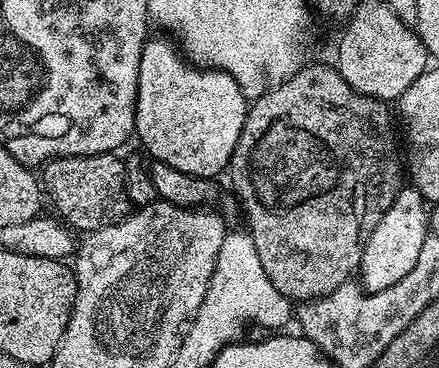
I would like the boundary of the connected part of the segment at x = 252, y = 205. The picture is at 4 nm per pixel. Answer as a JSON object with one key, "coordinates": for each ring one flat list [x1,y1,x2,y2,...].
{"coordinates":[[305,63,303,67,299,68,293,76,288,80,283,80,279,84,271,87,268,91,261,94,261,96,255,97,248,105,248,113,246,114,246,122,242,126,242,134,238,138,238,146,234,146,234,154,232,155,232,162,230,165,230,173,232,172,232,188,236,191,236,196,240,199,240,208,244,211,244,220,246,225,246,231,251,236,254,242,254,250,258,250,258,258,262,262,262,270,266,270,266,278,270,278,270,282,274,282,274,290,278,290,278,294,282,294,286,299,293,302,303,302,305,300,317,300,322,298,326,294,330,294,334,290,338,290,338,286,349,283,357,275,360,259,362,258,362,250,364,249,364,243,370,238,370,234,374,230,374,226,378,226,378,222,382,218,382,214,386,214,386,210,390,210,390,206,394,202,394,198,400,193,402,187,402,181,400,181,400,172,402,176,402,152,396,149,396,136,398,140,398,132,392,129,392,120,394,124,394,116,388,113,389,105,383,100,375,100,370,98,366,94,358,94,358,90,354,90,346,78,342,78,342,74,331,63,328,64,310,64]]}

